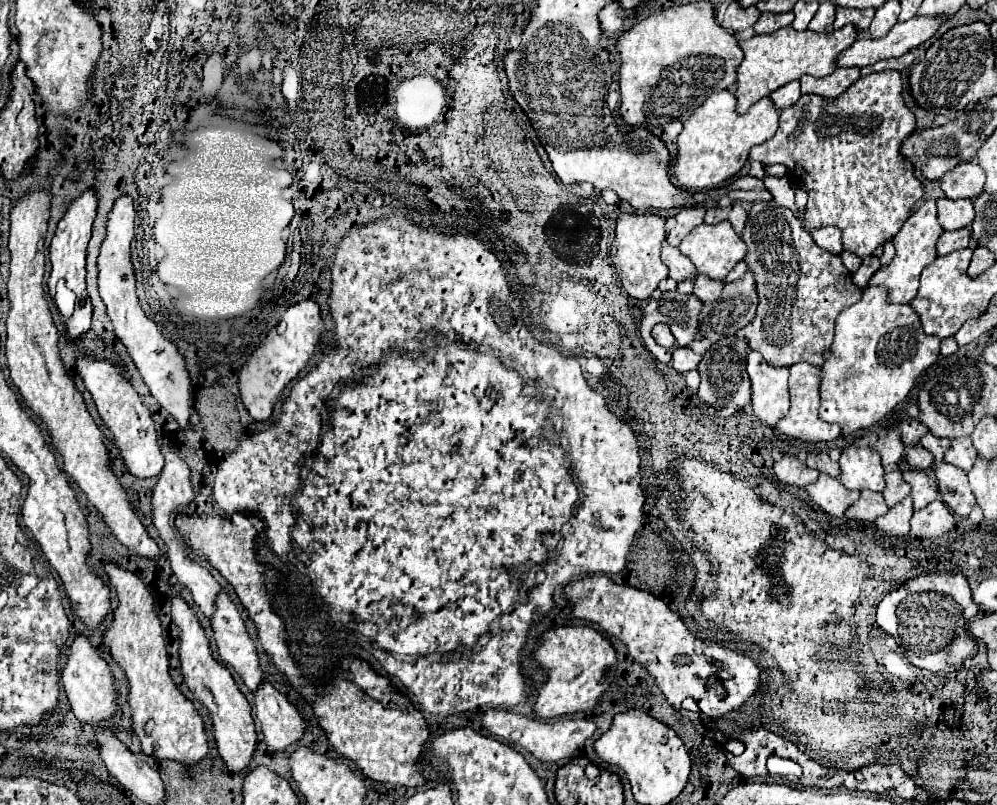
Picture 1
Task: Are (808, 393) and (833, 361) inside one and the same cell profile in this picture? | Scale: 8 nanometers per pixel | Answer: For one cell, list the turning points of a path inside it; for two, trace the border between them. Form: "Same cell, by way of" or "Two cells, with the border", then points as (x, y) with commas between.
Two cells, with the border (819, 367), (821, 372), (819, 389), (821, 402), (819, 409), (820, 418), (826, 422), (838, 424), (838, 426), (840, 426), (841, 428), (842, 434)

